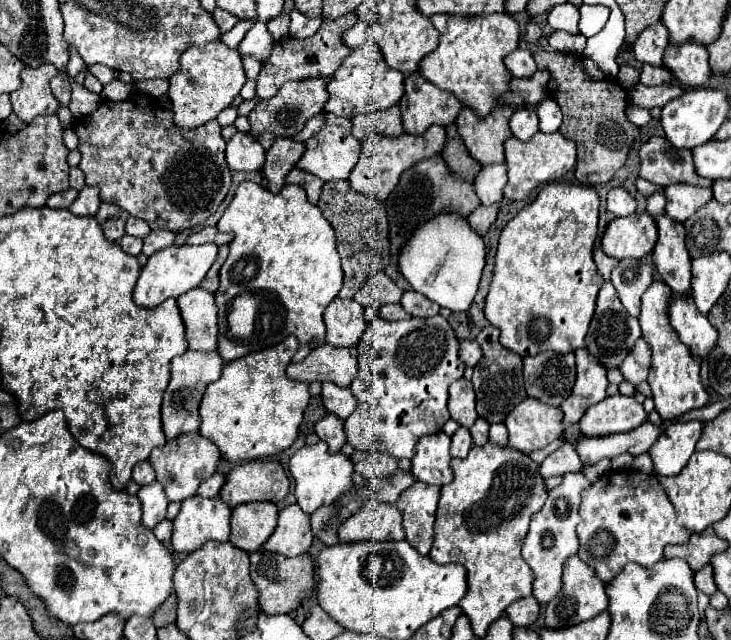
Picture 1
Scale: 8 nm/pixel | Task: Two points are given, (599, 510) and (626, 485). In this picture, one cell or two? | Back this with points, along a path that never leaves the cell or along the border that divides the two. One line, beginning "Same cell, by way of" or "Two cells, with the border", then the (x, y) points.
Same cell, by way of (604, 511), (608, 505)

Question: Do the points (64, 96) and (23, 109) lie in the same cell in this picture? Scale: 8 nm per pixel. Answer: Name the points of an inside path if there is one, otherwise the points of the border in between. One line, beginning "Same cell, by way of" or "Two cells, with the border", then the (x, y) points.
Two cells, with the border (59, 71), (58, 74), (56, 74), (50, 80), (50, 86), (54, 98), (58, 99), (58, 102), (61, 104), (61, 106)

